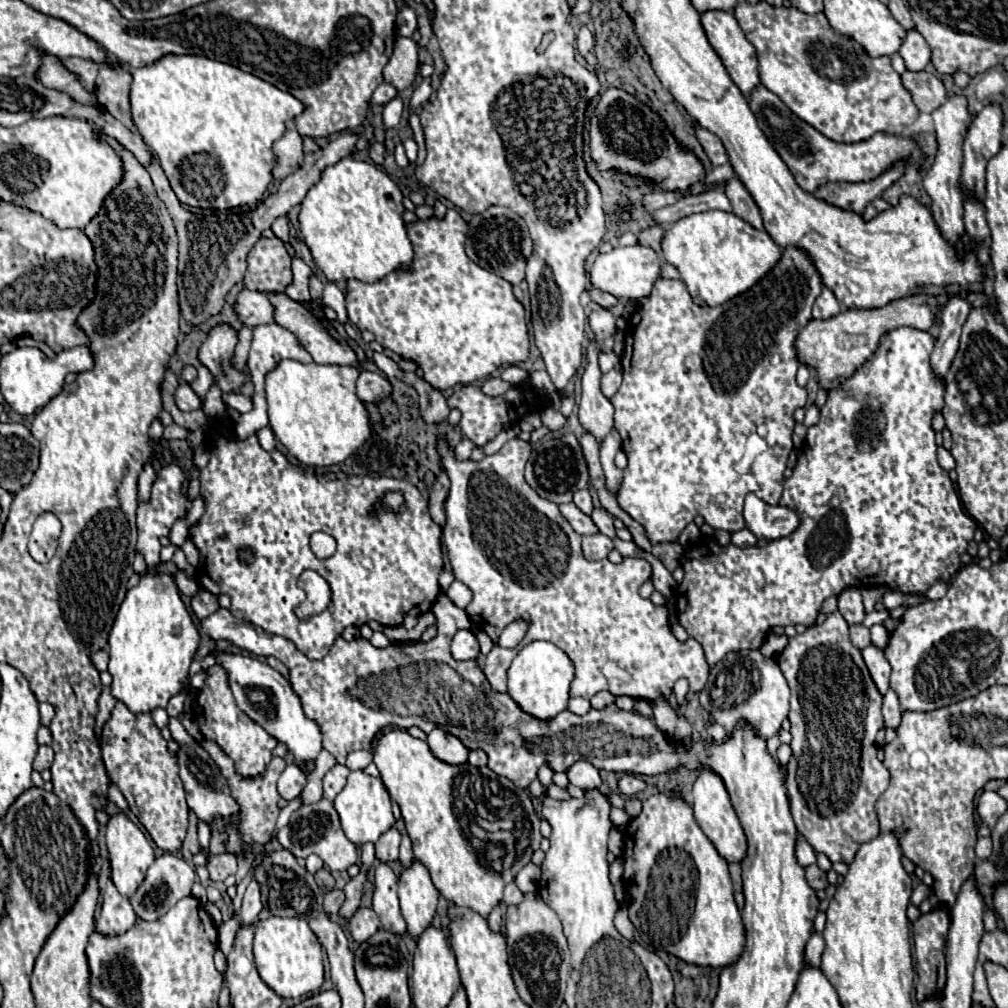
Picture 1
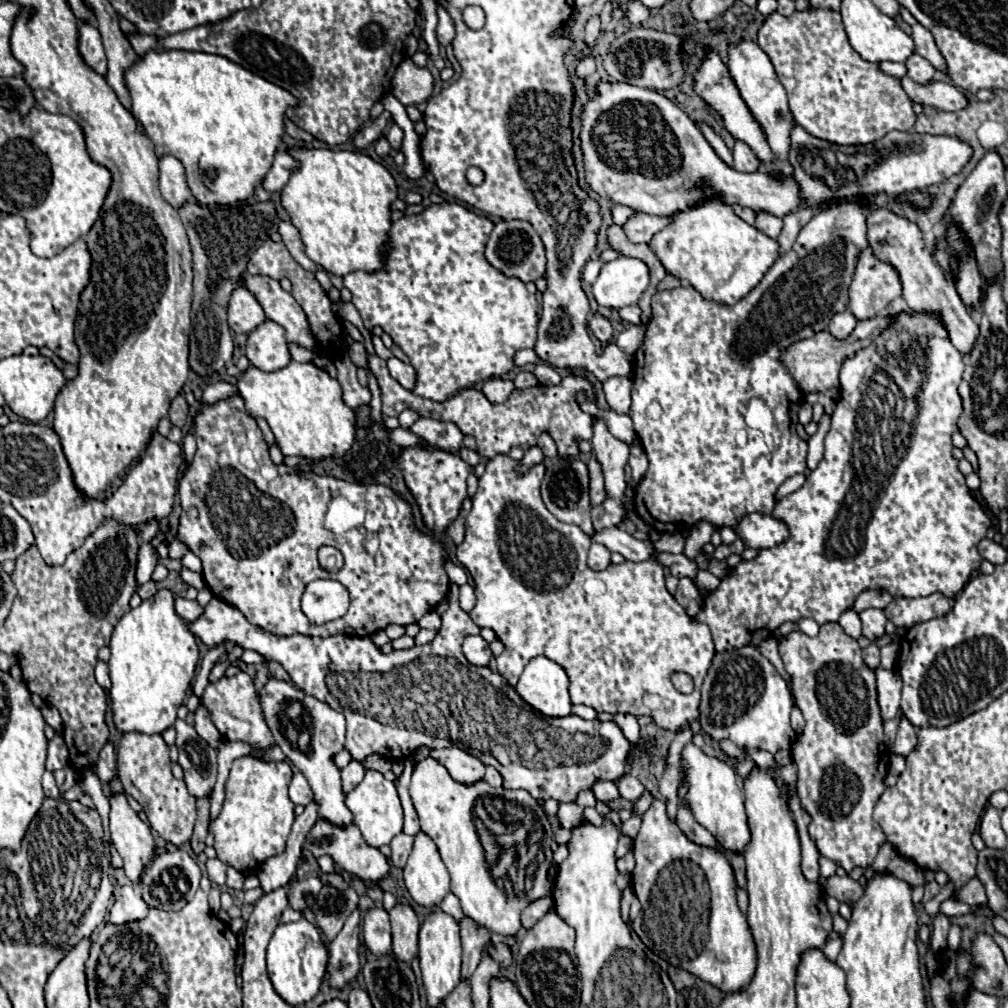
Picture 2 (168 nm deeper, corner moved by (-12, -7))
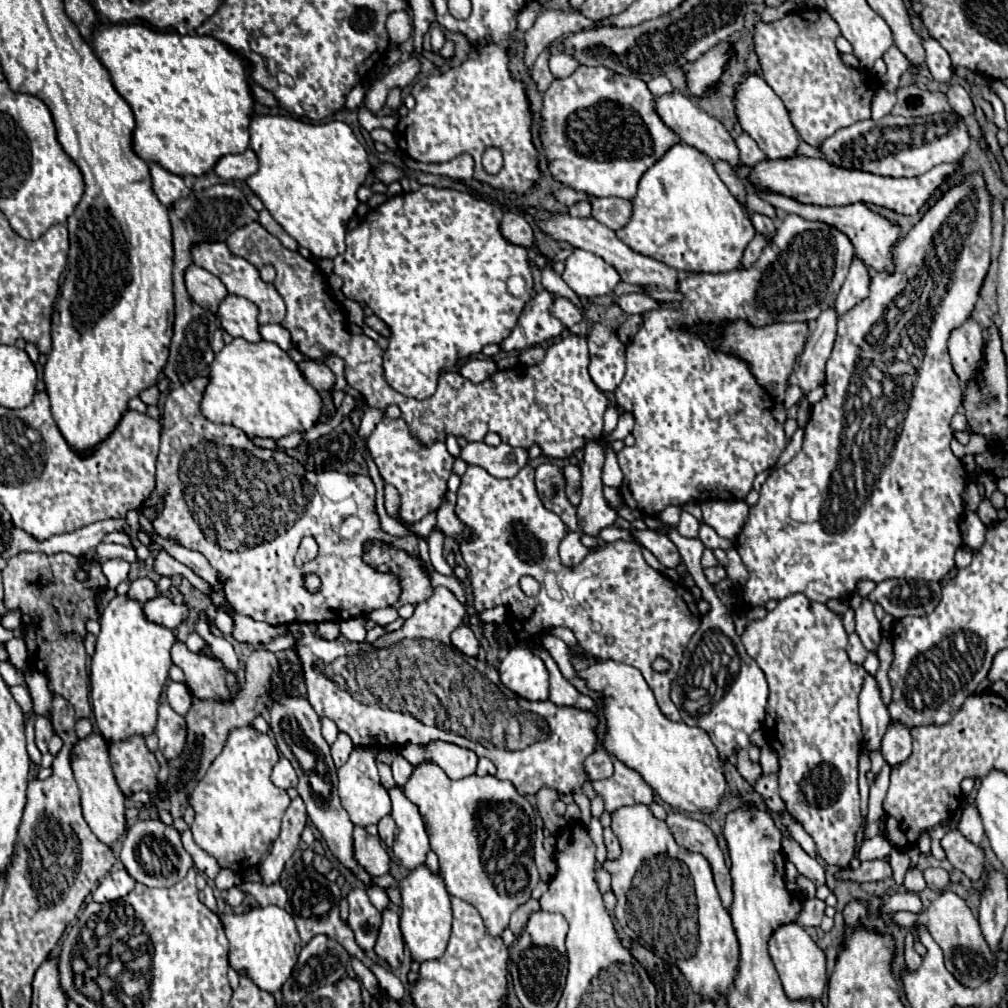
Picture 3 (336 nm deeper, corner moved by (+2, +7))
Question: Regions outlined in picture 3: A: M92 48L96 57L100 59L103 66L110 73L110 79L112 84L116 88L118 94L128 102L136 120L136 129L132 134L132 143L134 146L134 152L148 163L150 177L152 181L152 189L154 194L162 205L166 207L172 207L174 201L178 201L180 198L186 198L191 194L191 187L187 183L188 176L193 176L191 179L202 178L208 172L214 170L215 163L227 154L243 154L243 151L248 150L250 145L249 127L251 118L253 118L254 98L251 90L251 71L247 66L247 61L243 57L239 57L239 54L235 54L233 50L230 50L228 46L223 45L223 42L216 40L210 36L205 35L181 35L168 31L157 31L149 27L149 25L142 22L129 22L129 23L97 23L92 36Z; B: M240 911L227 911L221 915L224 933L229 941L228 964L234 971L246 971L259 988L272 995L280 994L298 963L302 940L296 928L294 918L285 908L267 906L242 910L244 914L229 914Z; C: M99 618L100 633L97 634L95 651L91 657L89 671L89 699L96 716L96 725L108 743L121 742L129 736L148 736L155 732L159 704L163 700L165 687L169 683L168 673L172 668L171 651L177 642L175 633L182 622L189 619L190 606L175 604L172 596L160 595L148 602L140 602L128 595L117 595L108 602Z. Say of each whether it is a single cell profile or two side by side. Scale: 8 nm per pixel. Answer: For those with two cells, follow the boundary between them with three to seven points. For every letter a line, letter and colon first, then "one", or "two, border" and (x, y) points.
A: two, border (148, 163), (155, 161), (173, 173), (186, 178)
B: one
C: two, border (143, 603), (142, 609), (150, 620), (161, 623), (175, 632)

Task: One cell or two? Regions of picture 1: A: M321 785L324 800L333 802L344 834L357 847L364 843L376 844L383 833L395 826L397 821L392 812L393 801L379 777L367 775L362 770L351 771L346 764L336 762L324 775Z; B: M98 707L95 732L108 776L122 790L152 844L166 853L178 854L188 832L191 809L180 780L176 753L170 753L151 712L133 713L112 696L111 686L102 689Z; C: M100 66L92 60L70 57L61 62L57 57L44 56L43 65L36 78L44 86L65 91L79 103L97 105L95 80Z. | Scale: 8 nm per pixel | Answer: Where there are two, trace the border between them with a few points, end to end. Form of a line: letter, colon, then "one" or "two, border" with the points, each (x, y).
A: two, border (351, 771), (347, 775), (345, 784), (333, 799), (333, 802)
B: two, border (117, 701), (102, 726), (99, 738)
C: two, border (63, 62), (62, 64), (82, 85), (94, 94)

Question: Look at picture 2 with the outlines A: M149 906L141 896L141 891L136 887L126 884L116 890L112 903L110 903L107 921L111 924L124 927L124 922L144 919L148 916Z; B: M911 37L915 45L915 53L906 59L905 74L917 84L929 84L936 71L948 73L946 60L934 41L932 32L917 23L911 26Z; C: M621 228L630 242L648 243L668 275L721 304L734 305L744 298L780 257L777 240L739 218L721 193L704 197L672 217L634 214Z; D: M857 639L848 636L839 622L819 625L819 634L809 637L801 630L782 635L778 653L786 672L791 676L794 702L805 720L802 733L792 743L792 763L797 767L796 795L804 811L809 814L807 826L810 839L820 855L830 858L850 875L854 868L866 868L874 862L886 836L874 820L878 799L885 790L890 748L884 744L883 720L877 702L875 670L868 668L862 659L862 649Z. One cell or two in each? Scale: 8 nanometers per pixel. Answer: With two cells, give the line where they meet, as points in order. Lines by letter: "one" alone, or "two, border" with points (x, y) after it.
A: one
B: two, border (915, 53), (919, 53), (937, 70)
C: two, border (671, 217), (659, 230), (646, 242)
D: one

